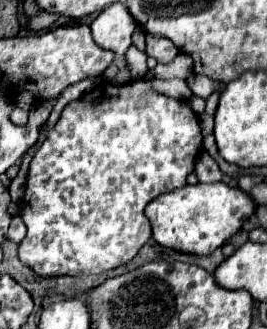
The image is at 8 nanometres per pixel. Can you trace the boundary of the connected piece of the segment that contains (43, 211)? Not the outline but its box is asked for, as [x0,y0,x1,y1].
[19,79,203,277]

